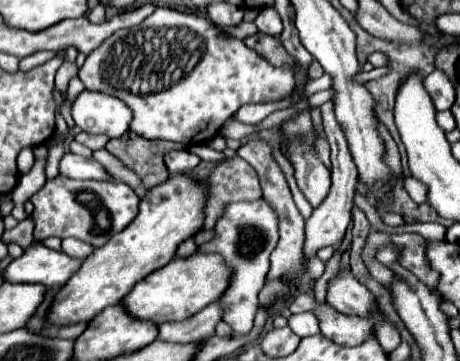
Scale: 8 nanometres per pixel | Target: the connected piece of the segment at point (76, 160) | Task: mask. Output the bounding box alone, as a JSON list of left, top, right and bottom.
[59,152,113,182]

